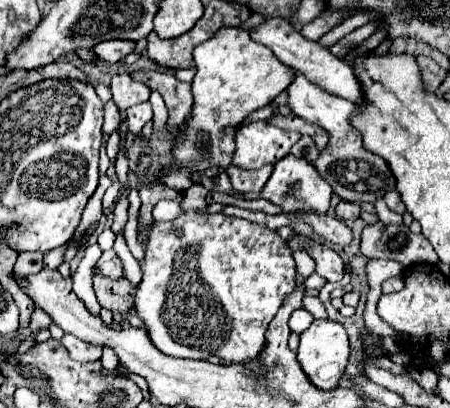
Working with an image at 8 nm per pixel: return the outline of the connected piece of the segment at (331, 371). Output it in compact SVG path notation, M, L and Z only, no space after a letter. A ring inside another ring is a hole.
M329 318L327 320L313 320L313 324L305 332L301 332L297 360L299 360L301 368L305 370L305 374L309 374L309 380L315 386L321 386L325 390L335 388L345 372L347 358L349 358L349 338L347 338L347 330L343 328L343 324L333 322Z

